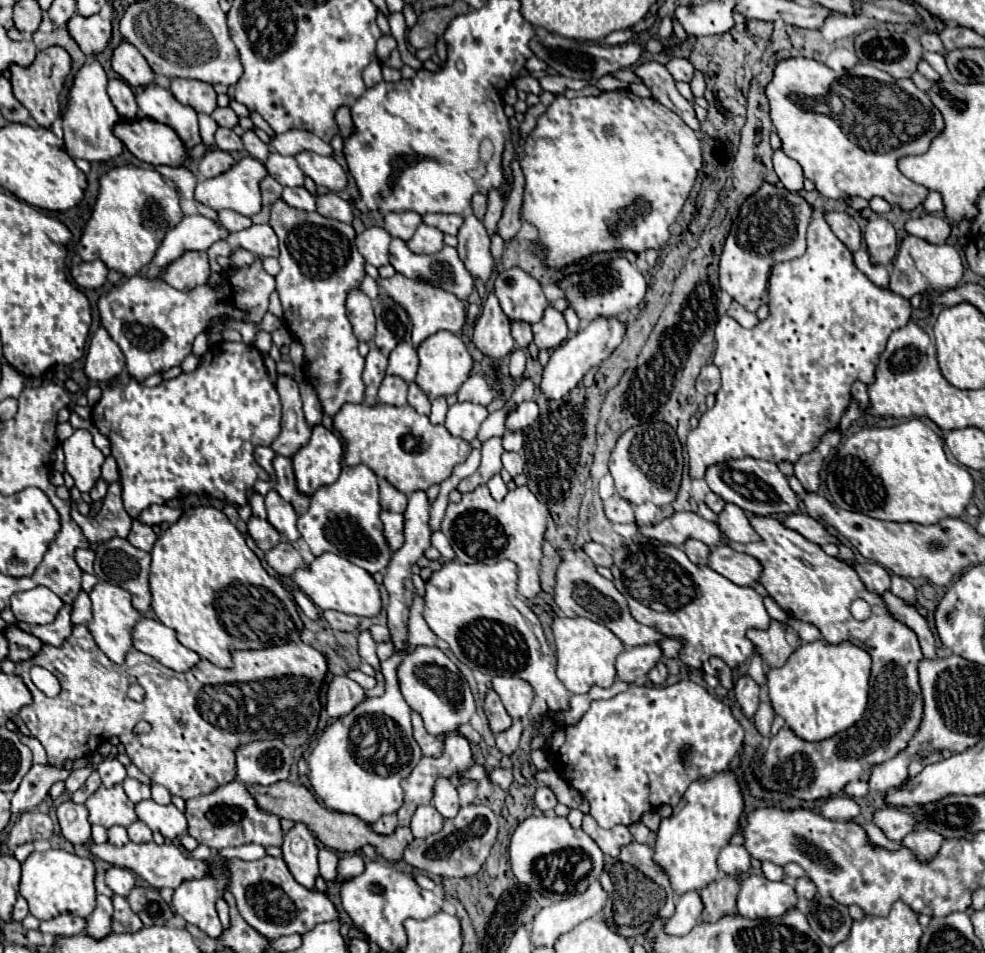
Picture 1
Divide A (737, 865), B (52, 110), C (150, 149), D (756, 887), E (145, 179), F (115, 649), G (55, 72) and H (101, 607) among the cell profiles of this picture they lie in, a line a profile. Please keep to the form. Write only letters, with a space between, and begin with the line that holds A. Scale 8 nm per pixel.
A
B G
C
D
E
F H

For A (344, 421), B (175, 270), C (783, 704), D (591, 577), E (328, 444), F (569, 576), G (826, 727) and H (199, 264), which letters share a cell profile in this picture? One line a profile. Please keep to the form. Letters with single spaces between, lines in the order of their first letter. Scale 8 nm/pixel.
A
B H
C G
D F
E

